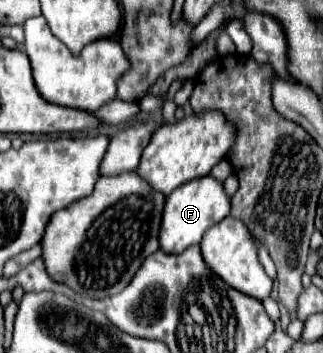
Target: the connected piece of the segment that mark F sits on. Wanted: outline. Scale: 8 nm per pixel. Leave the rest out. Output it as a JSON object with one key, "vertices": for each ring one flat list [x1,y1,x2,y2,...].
{"vertices":[[212,175,188,181,174,189,166,197,164,215,162,215,162,229,160,229,160,247,166,253,182,253,194,243,202,241,202,235,208,227,220,223,224,217,230,215,230,197,224,191,224,183,216,181]]}

